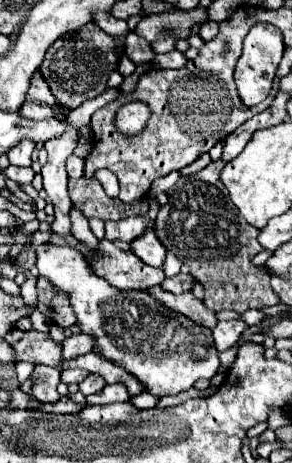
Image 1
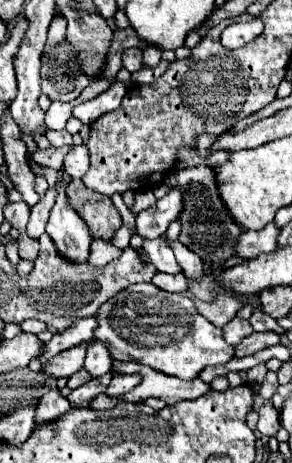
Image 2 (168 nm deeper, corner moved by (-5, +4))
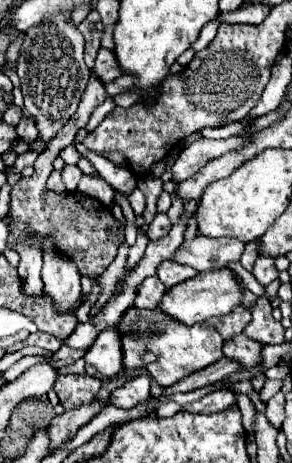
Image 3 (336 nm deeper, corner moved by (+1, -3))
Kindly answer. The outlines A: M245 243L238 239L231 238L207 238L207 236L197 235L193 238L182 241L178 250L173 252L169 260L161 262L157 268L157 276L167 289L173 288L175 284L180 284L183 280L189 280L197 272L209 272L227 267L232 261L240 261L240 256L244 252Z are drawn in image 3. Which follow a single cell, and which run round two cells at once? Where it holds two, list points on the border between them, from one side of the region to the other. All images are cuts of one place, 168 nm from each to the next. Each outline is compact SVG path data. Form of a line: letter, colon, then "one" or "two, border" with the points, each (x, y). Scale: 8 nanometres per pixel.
A: two, border (169, 259), (176, 263), (189, 265), (197, 271)

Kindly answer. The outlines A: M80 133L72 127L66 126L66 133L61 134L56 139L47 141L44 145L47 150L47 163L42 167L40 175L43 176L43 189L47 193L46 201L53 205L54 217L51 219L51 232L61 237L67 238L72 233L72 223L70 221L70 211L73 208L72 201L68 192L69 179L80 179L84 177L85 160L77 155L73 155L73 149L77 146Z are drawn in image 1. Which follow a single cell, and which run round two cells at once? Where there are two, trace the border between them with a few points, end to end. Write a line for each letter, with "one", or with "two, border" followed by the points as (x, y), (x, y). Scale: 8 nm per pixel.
A: two, border (71, 154), (65, 159), (66, 173), (70, 178)

